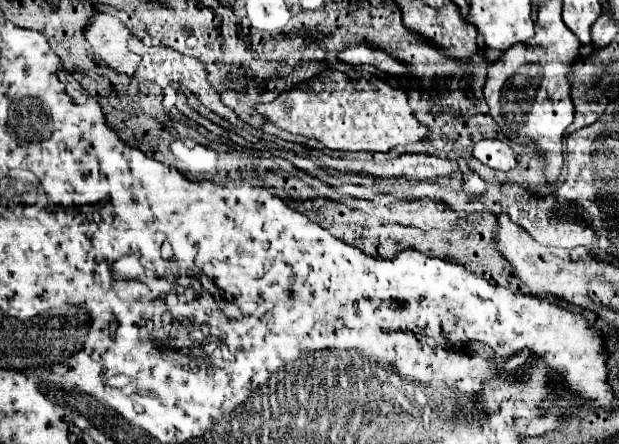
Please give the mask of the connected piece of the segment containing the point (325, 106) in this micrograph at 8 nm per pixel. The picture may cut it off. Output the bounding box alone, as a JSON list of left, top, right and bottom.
[256,70,428,152]

